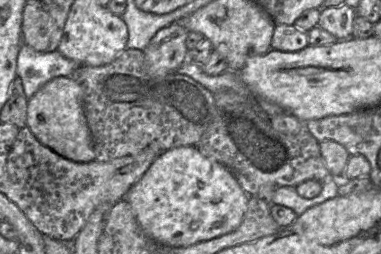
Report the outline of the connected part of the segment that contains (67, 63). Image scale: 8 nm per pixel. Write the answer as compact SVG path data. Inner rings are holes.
M24 43L18 52L16 74L30 99L44 84L59 76L70 76L80 65L58 49L49 53L38 52Z

